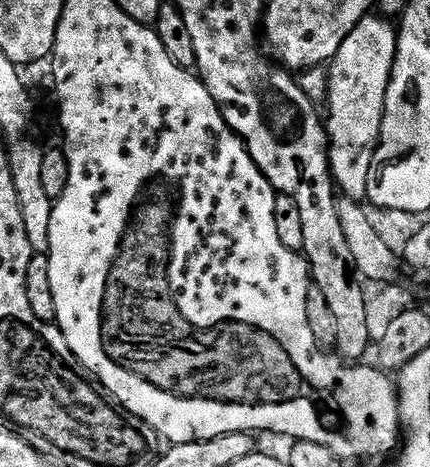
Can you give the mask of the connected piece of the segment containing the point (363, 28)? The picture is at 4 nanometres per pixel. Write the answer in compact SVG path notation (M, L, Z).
M367 16L348 32L340 52L330 59L330 79L326 82L324 125L330 147L330 172L337 189L347 198L366 197L368 172L378 151L382 113L398 47L398 31L382 16Z

